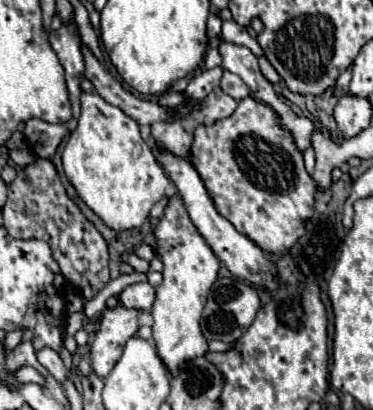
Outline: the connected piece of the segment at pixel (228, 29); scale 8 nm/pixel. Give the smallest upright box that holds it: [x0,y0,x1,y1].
[221,19,263,57]

